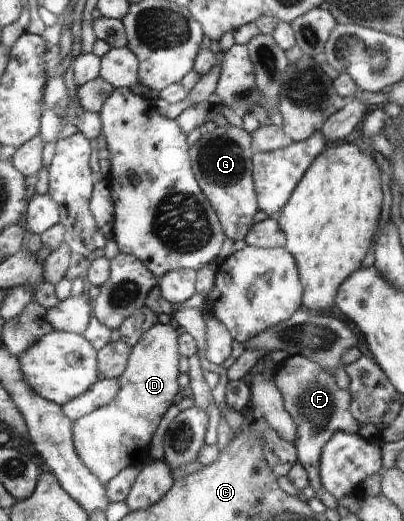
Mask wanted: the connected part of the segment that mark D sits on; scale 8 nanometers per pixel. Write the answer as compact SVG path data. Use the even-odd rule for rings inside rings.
M158 322L144 331L136 345L131 347L123 374L118 377L120 389L116 397L108 405L73 423L71 435L76 453L102 485L108 484L123 469L140 466L150 459L150 439L181 388L176 383L180 374L179 338L180 330L170 324Z

